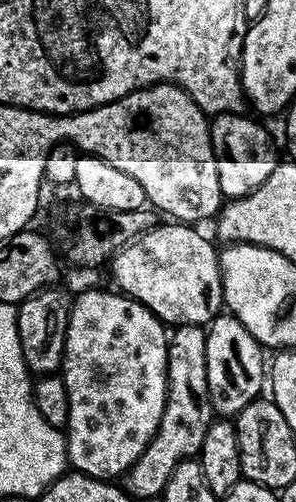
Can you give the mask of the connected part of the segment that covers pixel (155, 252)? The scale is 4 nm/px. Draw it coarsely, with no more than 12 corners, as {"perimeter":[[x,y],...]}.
{"perimeter":[[154,226],[111,259],[114,285],[164,324],[224,309],[219,250]]}

